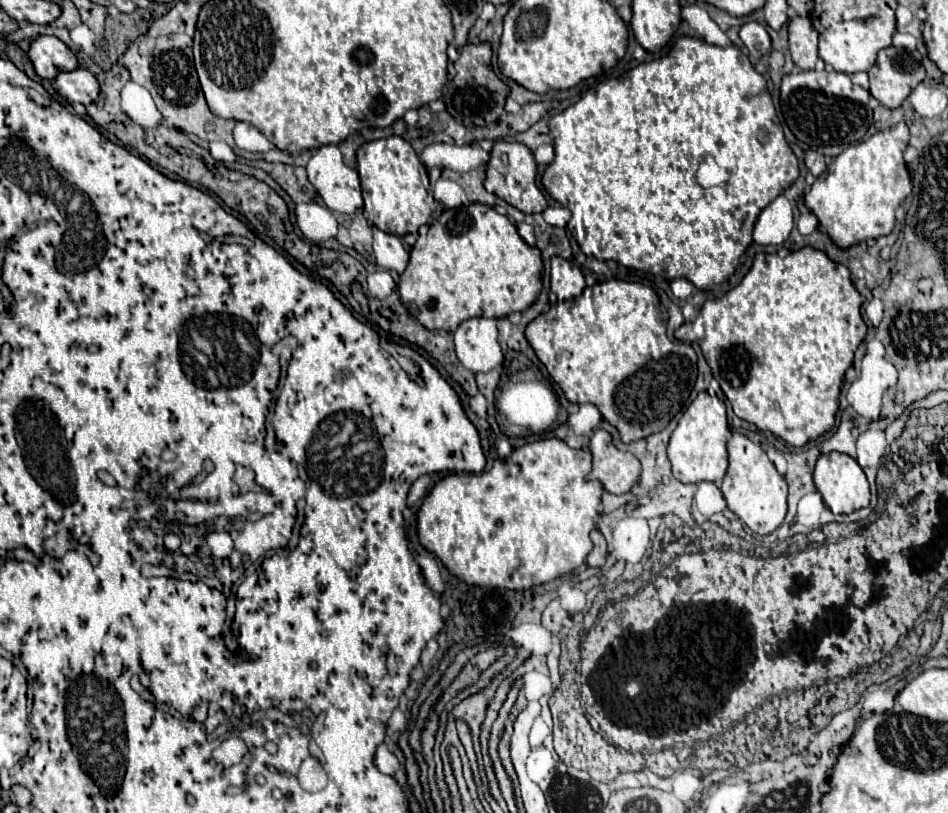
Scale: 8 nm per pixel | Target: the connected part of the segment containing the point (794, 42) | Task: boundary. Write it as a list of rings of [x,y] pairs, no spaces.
[[[793,17],[789,21],[789,49],[793,63],[801,69],[815,69],[817,63],[817,29],[807,17]]]

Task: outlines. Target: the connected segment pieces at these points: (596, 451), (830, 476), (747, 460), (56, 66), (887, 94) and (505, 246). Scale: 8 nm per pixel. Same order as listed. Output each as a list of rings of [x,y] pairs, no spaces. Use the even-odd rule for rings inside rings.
[[[597,429],[593,433],[589,449],[593,455],[593,469],[589,477],[601,481],[603,489],[609,493],[629,493],[639,479],[639,461],[631,453],[619,451],[613,445],[611,435],[603,429]]]
[[[827,453],[817,459],[813,481],[817,491],[821,493],[823,501],[835,515],[851,513],[857,509],[863,509],[869,505],[869,483],[863,473],[863,469],[857,465],[857,461],[845,453]]]
[[[733,433],[727,443],[729,451],[729,469],[721,481],[721,493],[727,501],[727,507],[753,531],[767,535],[775,531],[787,513],[787,483],[779,475],[775,465],[769,461],[765,449],[759,443],[753,443],[741,433]]]
[[[39,35],[31,39],[29,59],[43,79],[53,79],[59,71],[69,71],[77,67],[77,59],[73,51],[53,35]]]
[[[885,47],[869,69],[869,93],[885,107],[897,109],[923,79],[925,67],[919,51]]]
[[[471,203],[471,205],[467,205],[467,207],[443,211],[441,217],[419,235],[417,243],[415,243],[413,249],[411,249],[407,269],[405,269],[405,271],[401,273],[401,277],[399,277],[399,295],[401,295],[403,305],[415,315],[415,319],[417,319],[421,325],[425,325],[427,329],[453,331],[453,329],[457,329],[457,325],[459,325],[461,321],[467,321],[467,319],[471,319],[471,317],[495,317],[495,319],[497,319],[497,317],[507,317],[507,315],[513,313],[513,311],[525,311],[525,309],[539,297],[539,291],[541,291],[541,273],[543,273],[543,263],[541,263],[539,249],[527,245],[527,243],[519,237],[515,223],[513,223],[509,217],[499,215],[493,207],[487,207],[487,205],[481,205],[481,203]]]

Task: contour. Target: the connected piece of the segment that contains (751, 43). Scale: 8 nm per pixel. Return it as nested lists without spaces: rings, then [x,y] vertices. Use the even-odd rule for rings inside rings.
[[[749,21],[749,23],[741,25],[739,37],[741,37],[741,41],[745,43],[745,47],[749,49],[751,61],[757,61],[759,57],[763,57],[765,53],[769,53],[769,49],[771,49],[769,33],[767,33],[765,27],[763,27],[761,23],[757,23],[757,21]]]

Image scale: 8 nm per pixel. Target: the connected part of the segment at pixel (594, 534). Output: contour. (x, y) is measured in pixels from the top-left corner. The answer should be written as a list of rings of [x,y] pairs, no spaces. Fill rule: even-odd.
[[[593,529],[591,531],[591,541],[593,541],[595,547],[589,553],[589,557],[587,557],[587,565],[591,565],[591,567],[603,567],[605,559],[607,559],[607,543],[605,543],[601,531]]]

